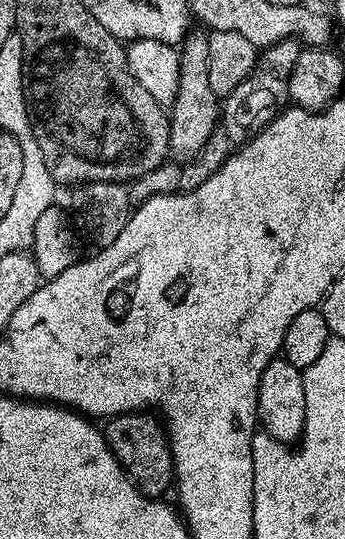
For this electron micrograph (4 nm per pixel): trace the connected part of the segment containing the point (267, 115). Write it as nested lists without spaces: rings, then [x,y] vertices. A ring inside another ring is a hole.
[[[280,40],[278,44],[272,44],[270,48],[264,49],[258,55],[257,64],[251,70],[251,74],[243,82],[239,82],[239,86],[235,86],[235,90],[231,90],[231,94],[224,97],[221,104],[220,127],[225,128],[225,136],[233,143],[233,146],[248,144],[251,138],[255,138],[261,133],[268,124],[277,117],[278,112],[286,107],[289,100],[289,75],[295,66],[295,62],[301,53],[302,44],[298,40]]]

